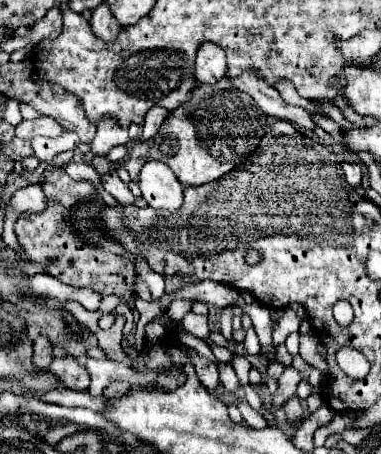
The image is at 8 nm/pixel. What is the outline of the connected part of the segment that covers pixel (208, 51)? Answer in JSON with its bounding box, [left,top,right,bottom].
[194,42,226,84]

